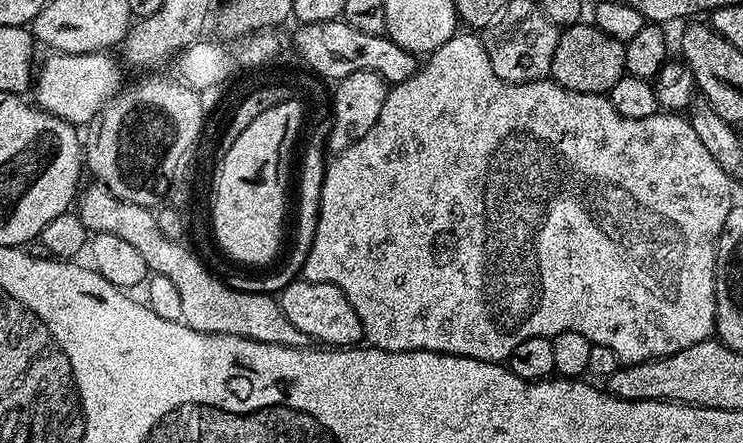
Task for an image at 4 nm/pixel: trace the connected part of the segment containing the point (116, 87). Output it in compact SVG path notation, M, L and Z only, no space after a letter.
M108 52L90 54L48 54L44 65L39 65L34 76L35 103L44 111L62 118L73 126L91 125L100 114L100 109L121 91L120 64Z

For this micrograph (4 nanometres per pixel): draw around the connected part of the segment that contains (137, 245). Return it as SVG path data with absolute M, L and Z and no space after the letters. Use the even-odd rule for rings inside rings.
M92 182L89 185L78 196L78 215L81 222L88 227L89 233L101 232L130 242L130 246L134 246L134 250L142 254L149 273L170 278L182 302L183 323L206 334L230 334L287 348L309 347L308 336L302 334L302 330L298 330L298 326L294 326L294 322L290 322L286 314L282 314L279 299L259 290L243 292L240 288L223 284L218 277L208 273L207 266L194 253L188 252L187 243L166 238L166 234L158 230L156 212L152 208L122 202L114 198L114 194L110 194L101 184Z

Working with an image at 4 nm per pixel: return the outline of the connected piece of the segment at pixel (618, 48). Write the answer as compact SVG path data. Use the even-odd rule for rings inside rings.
M579 22L565 27L558 38L558 50L554 50L551 79L566 90L586 94L611 93L614 82L626 74L624 45L625 41L610 38L610 34L602 34L602 30L598 30L591 22Z

